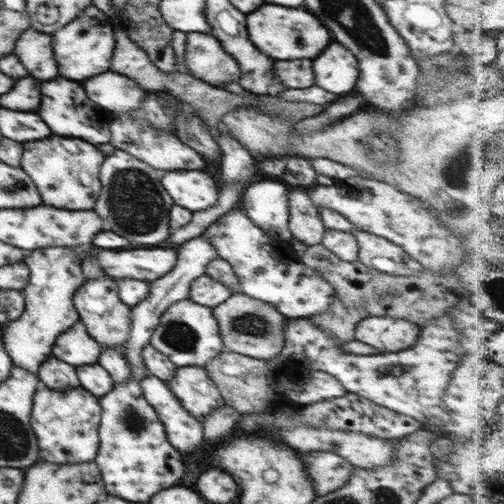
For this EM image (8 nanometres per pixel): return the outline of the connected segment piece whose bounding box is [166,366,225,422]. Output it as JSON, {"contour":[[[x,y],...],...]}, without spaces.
{"contour":[[[177,367],[175,377],[166,383],[182,407],[200,422],[214,409],[225,404],[205,367]]]}

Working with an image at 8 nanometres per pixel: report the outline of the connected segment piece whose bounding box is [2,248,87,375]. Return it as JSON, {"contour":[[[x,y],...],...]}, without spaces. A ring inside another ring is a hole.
{"contour":[[[40,248],[26,256],[24,264],[30,268],[30,280],[23,294],[25,311],[18,319],[6,324],[2,337],[13,366],[38,375],[40,365],[53,356],[53,346],[58,336],[80,320],[73,298],[87,278],[72,248]]]}

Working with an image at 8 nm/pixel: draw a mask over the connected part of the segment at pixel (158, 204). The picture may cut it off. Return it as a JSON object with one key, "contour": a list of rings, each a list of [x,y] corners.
{"contour":[[[116,149],[102,161],[99,179],[102,185],[94,212],[104,223],[104,230],[116,232],[136,244],[136,248],[155,246],[164,242],[172,233],[169,225],[169,210],[174,205],[170,194],[161,183],[165,171],[152,168],[149,164],[126,151]]]}

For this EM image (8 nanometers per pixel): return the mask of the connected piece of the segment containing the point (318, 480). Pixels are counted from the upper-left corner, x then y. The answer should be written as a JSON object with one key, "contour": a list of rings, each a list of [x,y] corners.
{"contour":[[[322,451],[300,454],[304,456],[304,464],[314,482],[314,490],[318,496],[324,496],[332,490],[338,490],[348,482],[354,472],[354,466],[342,457]]]}

